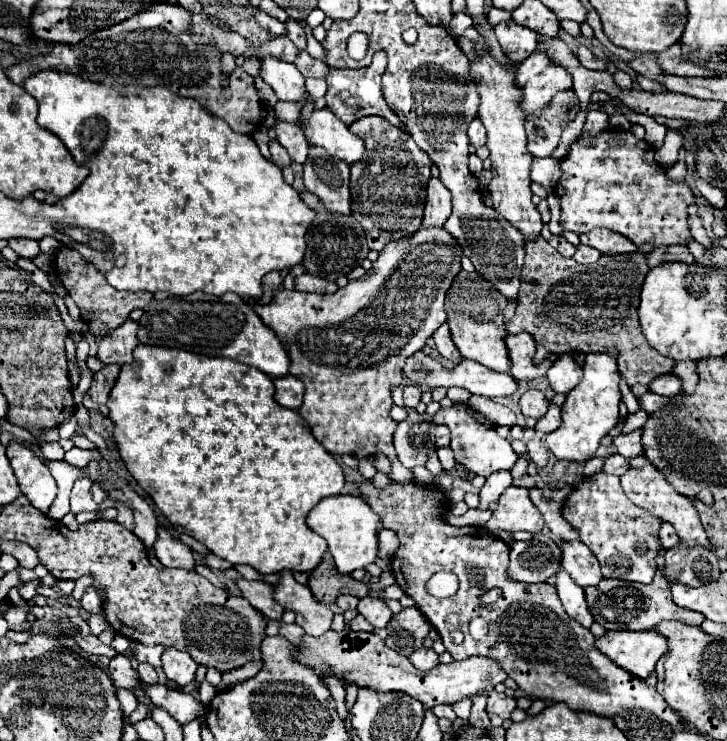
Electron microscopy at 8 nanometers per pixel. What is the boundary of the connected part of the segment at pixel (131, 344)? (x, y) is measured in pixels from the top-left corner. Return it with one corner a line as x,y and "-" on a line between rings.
126,321
114,331
110,331
106,337
100,339
98,343
98,359
104,365
126,365
132,361
132,351
138,345
136,337
138,323
136,321

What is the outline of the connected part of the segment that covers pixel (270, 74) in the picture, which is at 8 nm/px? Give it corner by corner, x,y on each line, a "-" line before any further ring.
260,57
260,77
282,101
308,101
302,73
278,57

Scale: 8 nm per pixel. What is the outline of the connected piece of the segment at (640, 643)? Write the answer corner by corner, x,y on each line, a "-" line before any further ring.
608,631
596,639
598,651
610,657
618,667
648,679
658,659
666,653
666,639
654,631

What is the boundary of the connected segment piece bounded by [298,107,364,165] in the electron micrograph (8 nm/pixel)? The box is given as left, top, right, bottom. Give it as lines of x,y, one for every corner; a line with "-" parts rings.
328,107
314,109
306,121
298,117
298,125
302,127
310,145
324,147
332,157
342,159
348,165
360,161
364,153
364,141
360,137
354,137

